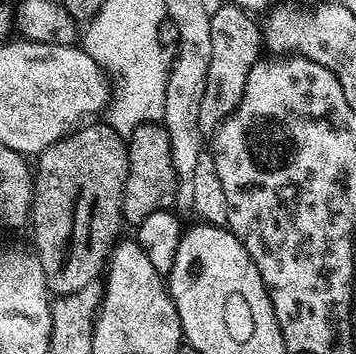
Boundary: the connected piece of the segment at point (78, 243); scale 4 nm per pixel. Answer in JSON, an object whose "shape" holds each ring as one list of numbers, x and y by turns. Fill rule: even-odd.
{"shape":[[90,121,72,130,69,135,63,136,62,139,56,141,50,148,44,149,36,159,36,161,38,161,38,169,36,167,36,174,33,176,34,201,32,204,34,243,38,246,38,248,36,248,36,254,40,262,42,262,44,277,47,278,47,285,50,291,58,297,71,295,80,289,84,289,103,274,104,268,107,266,110,258,110,253,114,249,114,244,119,242,121,235,118,234,121,233,122,227,124,228,123,203,125,201,126,182,128,181,130,149,127,140,120,132,117,132,116,129,111,127,106,121,98,122,100,121]]}

